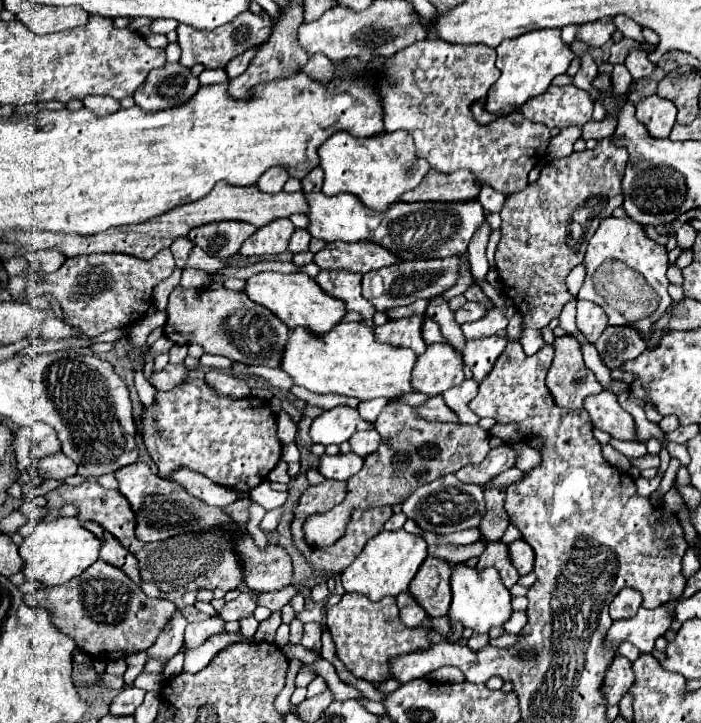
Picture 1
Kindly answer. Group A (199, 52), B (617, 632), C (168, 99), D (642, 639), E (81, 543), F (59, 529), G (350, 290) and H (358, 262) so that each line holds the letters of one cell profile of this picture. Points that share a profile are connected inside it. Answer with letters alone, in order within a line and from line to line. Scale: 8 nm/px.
A
B D
C
E F
G
H

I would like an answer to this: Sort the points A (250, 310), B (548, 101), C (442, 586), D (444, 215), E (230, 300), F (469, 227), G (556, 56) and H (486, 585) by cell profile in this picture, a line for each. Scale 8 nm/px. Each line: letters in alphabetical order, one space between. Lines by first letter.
A E
B
C
D F
G
H

